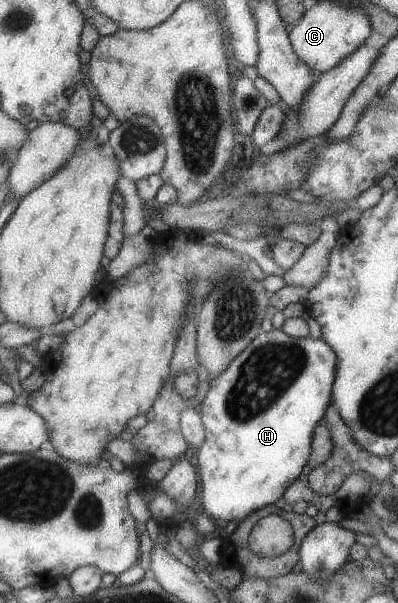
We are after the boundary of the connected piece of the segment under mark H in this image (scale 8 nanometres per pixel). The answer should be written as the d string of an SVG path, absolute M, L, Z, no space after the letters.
M282 329L271 330L270 332L261 332L253 341L245 347L243 351L220 373L213 381L211 387L206 393L202 405L202 422L205 428L205 441L199 449L197 455L197 463L199 463L199 473L201 475L202 491L201 501L203 511L211 518L219 519L219 521L241 521L241 519L250 516L253 512L261 509L271 509L273 504L281 497L284 497L285 490L300 478L303 470L306 468L310 458L313 430L316 425L323 421L324 411L333 401L332 387L335 381L337 356L333 348L321 337L314 339L311 336L308 338L294 338L287 335Z

